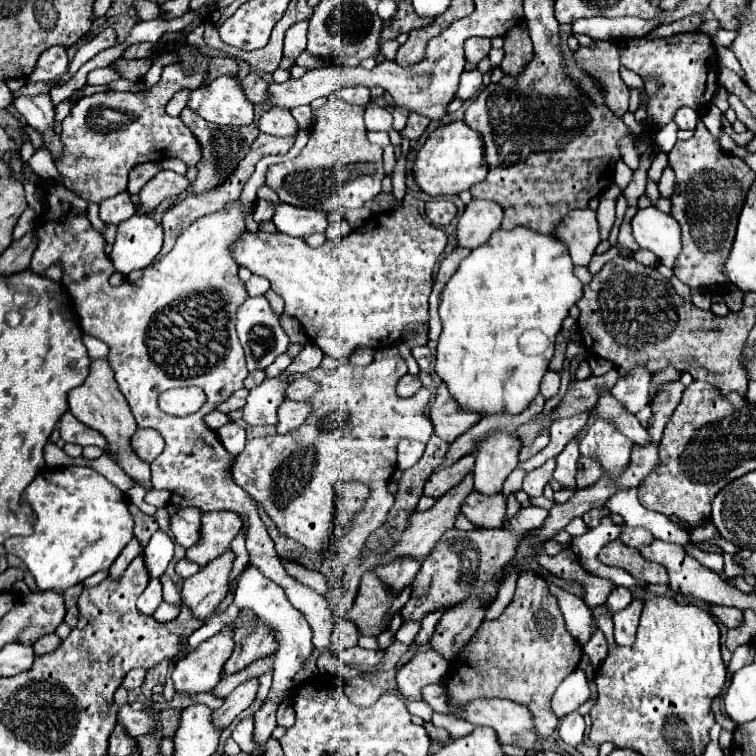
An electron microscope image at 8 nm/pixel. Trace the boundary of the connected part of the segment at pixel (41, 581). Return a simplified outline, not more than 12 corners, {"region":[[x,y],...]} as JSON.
{"region":[[92,467],[42,469],[4,541],[41,591],[108,569],[134,537],[124,493]]}

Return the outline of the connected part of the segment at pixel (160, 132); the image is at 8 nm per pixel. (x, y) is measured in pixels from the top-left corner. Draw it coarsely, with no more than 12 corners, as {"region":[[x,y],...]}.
{"region":[[166,65],[146,95],[80,99],[62,121],[62,185],[88,203],[126,191],[138,163],[200,143],[164,107],[198,87]]}

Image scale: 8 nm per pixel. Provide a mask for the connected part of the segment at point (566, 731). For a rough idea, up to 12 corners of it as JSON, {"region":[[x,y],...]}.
{"region":[[562,717],[558,735],[570,747],[582,745],[584,719]]}

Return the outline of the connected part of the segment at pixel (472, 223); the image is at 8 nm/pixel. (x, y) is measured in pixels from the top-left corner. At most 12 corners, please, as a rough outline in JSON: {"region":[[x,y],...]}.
{"region":[[470,201],[458,221],[458,247],[476,249],[502,223],[494,201]]}

